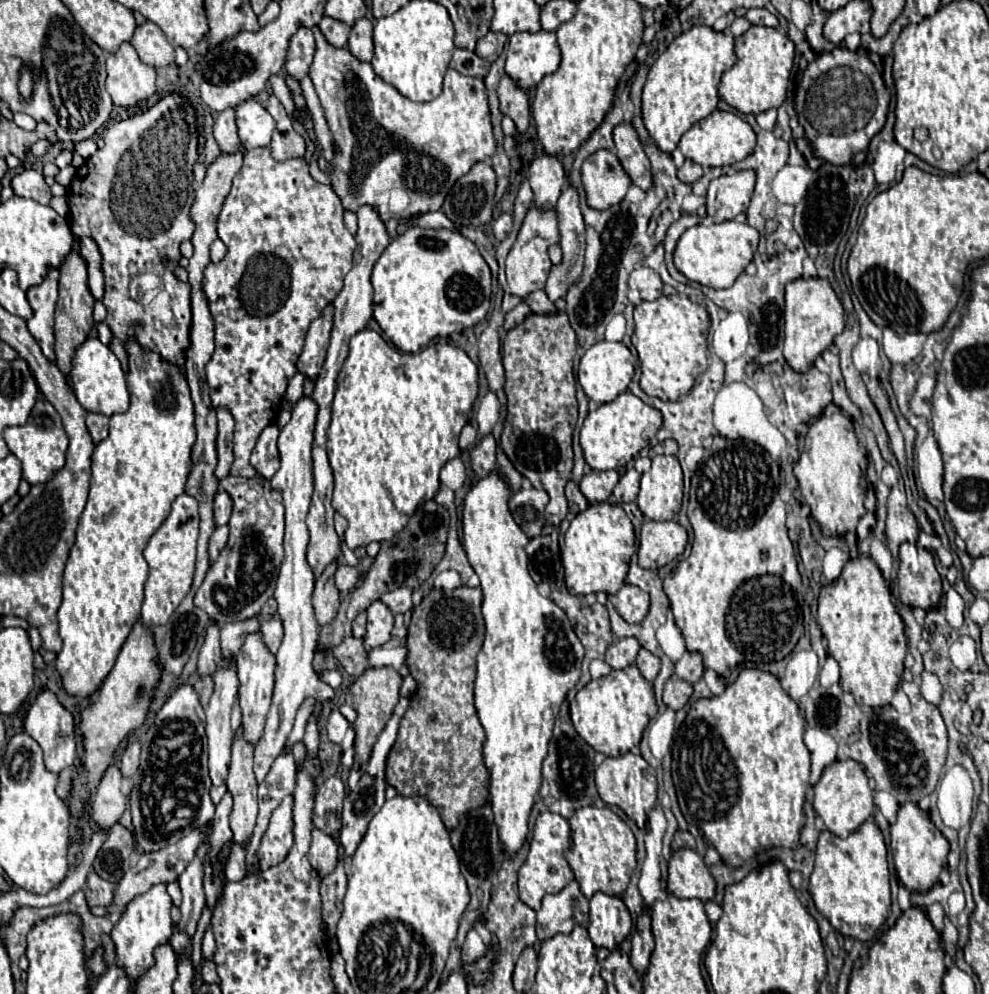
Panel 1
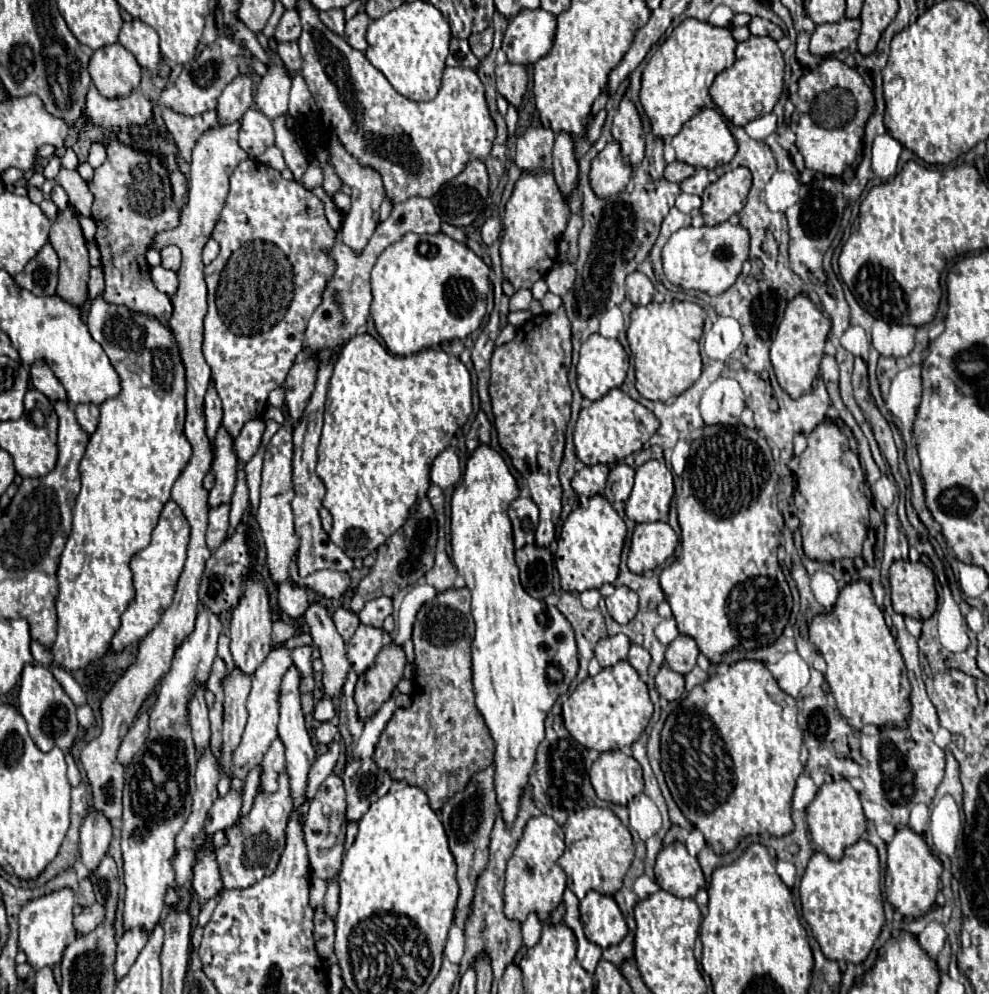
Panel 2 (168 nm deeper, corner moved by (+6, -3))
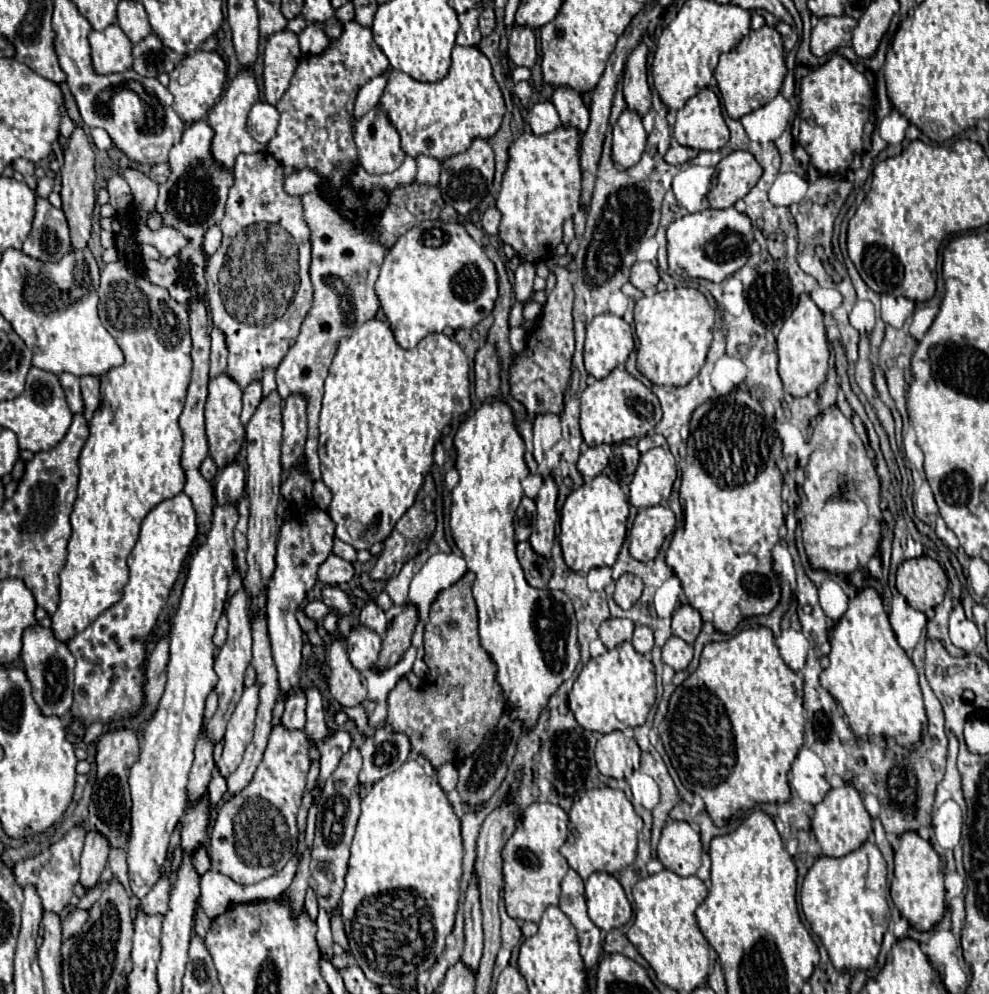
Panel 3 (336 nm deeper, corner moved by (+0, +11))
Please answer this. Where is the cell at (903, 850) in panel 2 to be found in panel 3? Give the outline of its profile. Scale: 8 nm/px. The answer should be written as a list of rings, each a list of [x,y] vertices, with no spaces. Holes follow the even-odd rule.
[[[905,832],[899,836],[899,850],[895,850],[895,872],[891,882],[891,898],[901,916],[909,920],[917,930],[929,930],[945,912],[945,864],[935,852],[929,840],[923,840],[917,832]]]

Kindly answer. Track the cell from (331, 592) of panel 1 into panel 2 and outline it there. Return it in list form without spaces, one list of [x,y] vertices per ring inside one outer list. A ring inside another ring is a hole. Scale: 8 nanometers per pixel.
[[[319,602],[309,606],[309,610],[305,612],[305,622],[309,624],[313,644],[321,652],[325,694],[337,698],[343,692],[343,684],[351,672],[343,638],[339,636],[331,614],[323,606],[319,606]]]

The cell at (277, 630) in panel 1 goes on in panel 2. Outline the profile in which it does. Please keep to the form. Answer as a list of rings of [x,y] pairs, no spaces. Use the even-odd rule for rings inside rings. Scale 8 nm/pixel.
[[[279,620],[279,622],[273,622],[271,638],[273,638],[273,642],[285,642],[285,640],[293,638],[297,634],[297,630],[299,630],[297,622],[283,622],[283,620]]]

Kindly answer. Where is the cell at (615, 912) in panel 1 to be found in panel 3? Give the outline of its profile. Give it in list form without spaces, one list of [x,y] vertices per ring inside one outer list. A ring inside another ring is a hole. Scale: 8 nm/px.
[[[595,872],[585,882],[585,898],[589,918],[605,932],[625,926],[631,916],[631,904],[623,892],[619,880],[605,872]]]

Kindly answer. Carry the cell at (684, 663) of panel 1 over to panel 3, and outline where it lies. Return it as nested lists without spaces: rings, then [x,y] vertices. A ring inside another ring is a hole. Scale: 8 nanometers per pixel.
[[[683,604],[677,608],[677,612],[673,614],[673,636],[683,638],[687,644],[693,644],[703,628],[701,616],[695,608],[691,608],[689,604]]]

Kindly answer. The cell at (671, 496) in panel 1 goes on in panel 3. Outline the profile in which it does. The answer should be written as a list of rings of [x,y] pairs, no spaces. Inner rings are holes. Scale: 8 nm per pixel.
[[[651,448],[649,452],[641,454],[641,460],[639,460],[639,466],[635,470],[633,482],[629,484],[629,503],[638,509],[637,514],[639,514],[641,508],[657,506],[663,500],[669,500],[671,488],[673,488],[673,482],[675,482],[676,478],[677,464],[673,454],[669,452],[669,448]]]

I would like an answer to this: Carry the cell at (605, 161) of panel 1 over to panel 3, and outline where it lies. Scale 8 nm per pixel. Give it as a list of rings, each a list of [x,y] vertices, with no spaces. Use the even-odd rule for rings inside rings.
[[[627,108],[619,116],[613,126],[613,144],[611,144],[611,160],[621,168],[631,168],[641,160],[645,150],[647,134],[643,130],[641,118]]]

